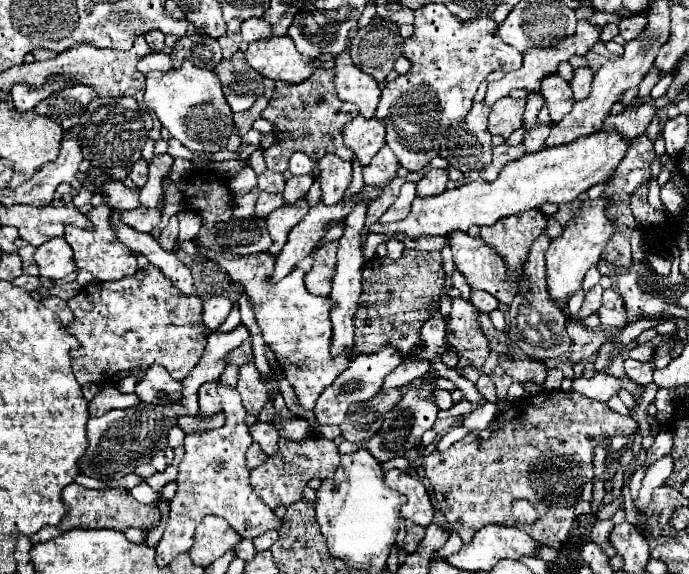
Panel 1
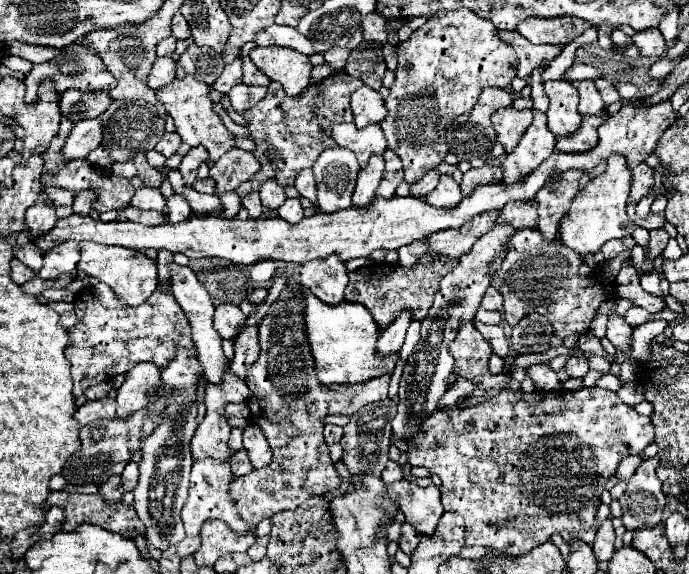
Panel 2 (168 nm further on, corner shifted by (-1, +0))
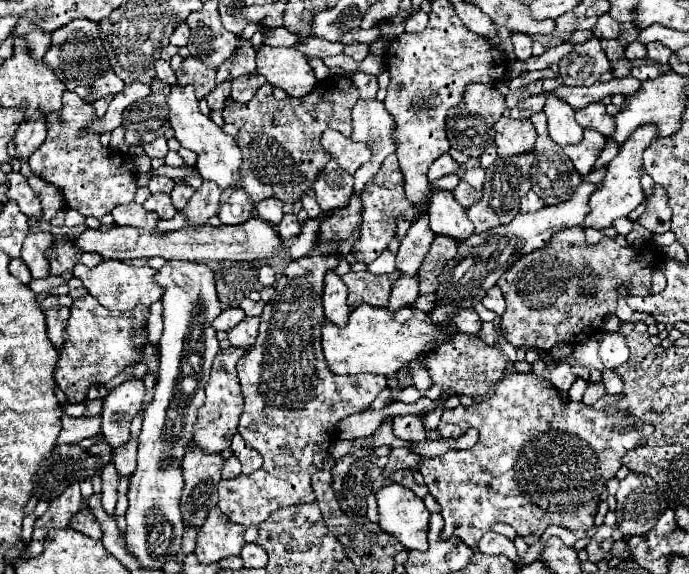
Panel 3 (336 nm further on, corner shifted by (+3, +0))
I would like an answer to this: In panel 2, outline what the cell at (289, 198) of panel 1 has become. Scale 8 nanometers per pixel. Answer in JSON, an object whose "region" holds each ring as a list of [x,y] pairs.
{"region":[[[287,198],[285,204],[277,210],[277,214],[279,214],[283,220],[295,224],[295,222],[299,222],[299,220],[303,218],[303,206],[301,206],[299,198]]]}

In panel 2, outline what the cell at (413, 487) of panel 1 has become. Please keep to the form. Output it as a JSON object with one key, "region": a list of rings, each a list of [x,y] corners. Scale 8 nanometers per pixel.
{"region":[[[401,480],[387,488],[387,498],[399,504],[407,522],[413,524],[419,534],[433,534],[443,514],[439,490],[433,484],[421,488],[411,480]]]}

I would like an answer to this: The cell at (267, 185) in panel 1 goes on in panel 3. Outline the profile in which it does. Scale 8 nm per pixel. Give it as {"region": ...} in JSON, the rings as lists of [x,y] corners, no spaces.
{"region":[[[267,198],[267,200],[261,200],[261,202],[257,202],[257,212],[259,212],[259,216],[265,220],[265,222],[269,222],[269,224],[279,224],[281,222],[281,218],[283,218],[283,210],[281,210],[281,200],[277,200],[277,198]]]}

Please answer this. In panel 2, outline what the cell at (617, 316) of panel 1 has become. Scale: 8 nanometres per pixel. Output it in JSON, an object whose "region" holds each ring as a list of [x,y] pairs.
{"region":[[[617,312],[609,314],[609,322],[607,322],[607,338],[611,340],[611,344],[623,352],[631,352],[631,332],[633,328],[625,322],[625,318]]]}

